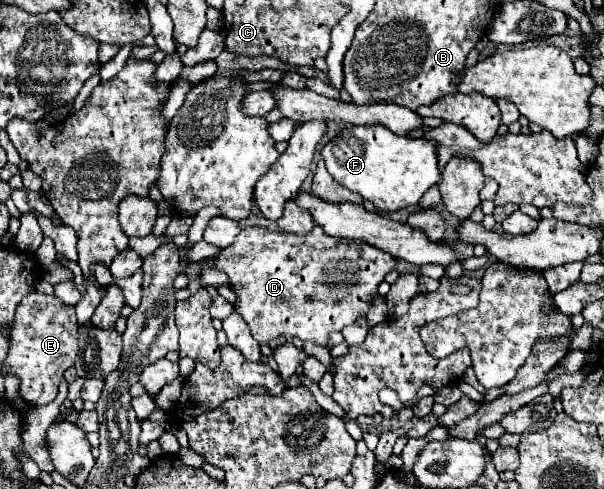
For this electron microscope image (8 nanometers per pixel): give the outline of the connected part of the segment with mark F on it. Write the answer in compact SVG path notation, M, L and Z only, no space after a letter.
M381 125L345 127L323 147L321 153L327 171L337 183L359 193L383 213L417 205L425 191L441 181L435 141L399 137Z

